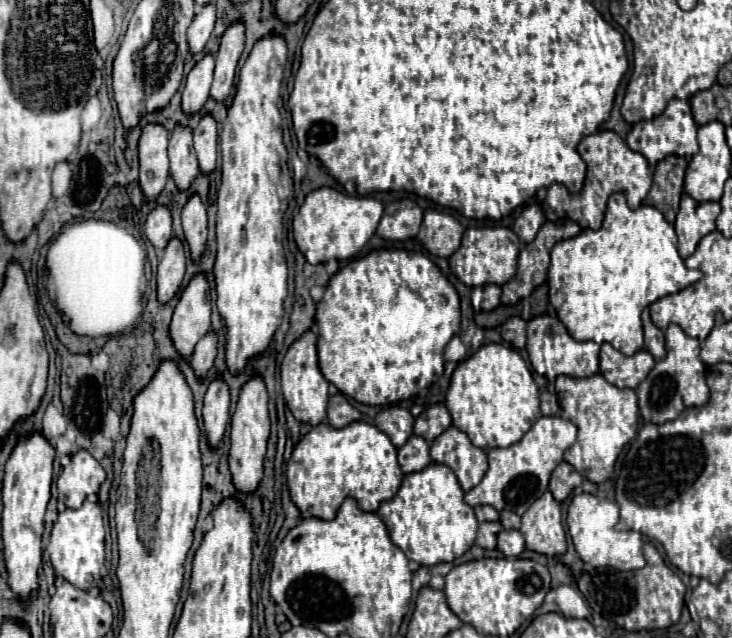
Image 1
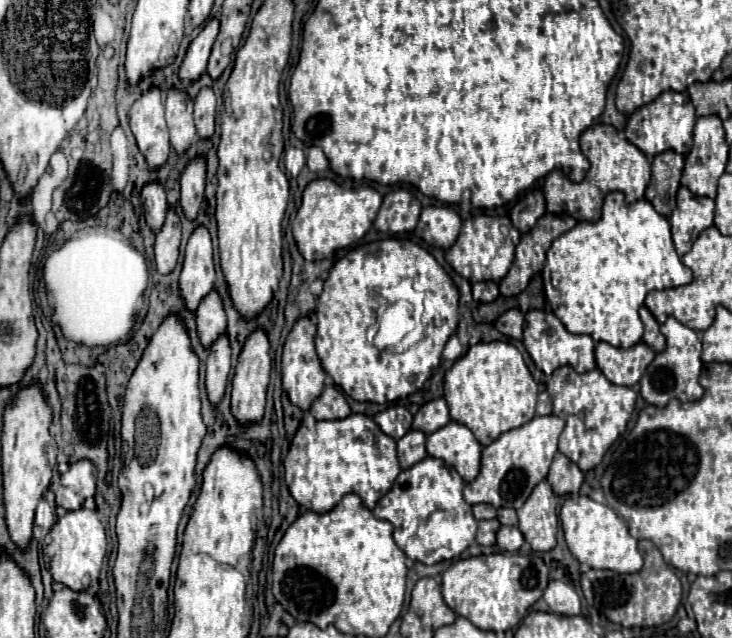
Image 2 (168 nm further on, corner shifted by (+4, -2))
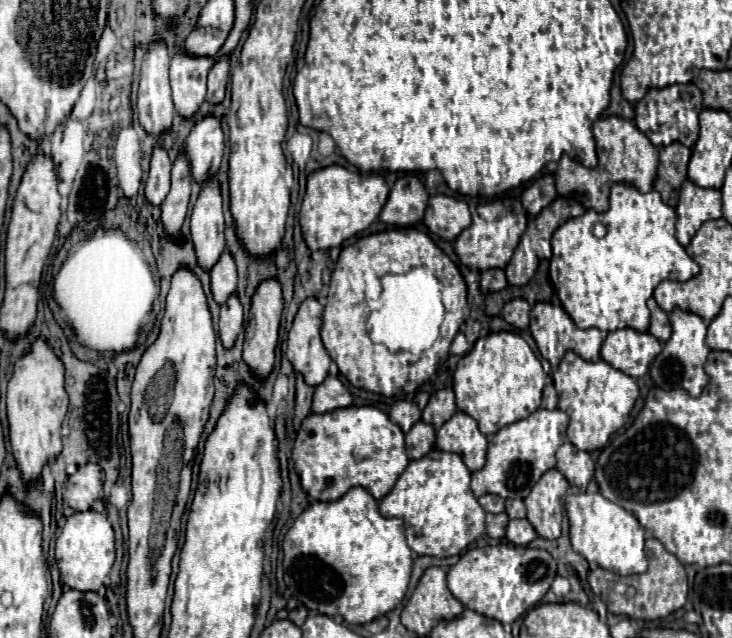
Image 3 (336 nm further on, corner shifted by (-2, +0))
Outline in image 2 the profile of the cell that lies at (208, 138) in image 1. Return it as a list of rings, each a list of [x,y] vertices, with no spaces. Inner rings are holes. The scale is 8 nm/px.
[[[204,87],[194,101],[194,125],[198,129],[200,139],[208,139],[214,135],[214,113],[216,113],[216,97],[212,89]]]

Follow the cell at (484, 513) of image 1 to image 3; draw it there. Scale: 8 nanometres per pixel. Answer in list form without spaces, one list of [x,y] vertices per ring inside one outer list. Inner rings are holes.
[[[484,495],[478,499],[480,505],[484,507],[484,511],[488,513],[502,513],[504,511],[504,499],[496,497],[496,495]]]

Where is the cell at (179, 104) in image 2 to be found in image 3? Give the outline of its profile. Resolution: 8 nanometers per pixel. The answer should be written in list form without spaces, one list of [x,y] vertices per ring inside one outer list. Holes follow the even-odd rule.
[[[176,53],[170,65],[170,85],[176,113],[190,117],[198,111],[206,97],[206,75],[214,65],[212,57],[192,57]]]

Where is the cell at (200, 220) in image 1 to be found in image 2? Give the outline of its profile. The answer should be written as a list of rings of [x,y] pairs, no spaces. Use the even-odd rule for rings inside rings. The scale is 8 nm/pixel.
[[[194,159],[186,167],[180,183],[182,183],[182,195],[180,195],[180,205],[188,221],[196,221],[200,203],[204,197],[204,181],[206,181],[206,163],[204,159]]]

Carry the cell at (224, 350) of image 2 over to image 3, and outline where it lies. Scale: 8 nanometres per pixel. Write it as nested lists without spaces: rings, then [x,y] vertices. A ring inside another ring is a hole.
[[[232,293],[226,303],[220,305],[220,321],[218,321],[218,335],[224,343],[224,347],[232,347],[236,341],[236,335],[242,331],[242,303],[238,299],[238,293]]]

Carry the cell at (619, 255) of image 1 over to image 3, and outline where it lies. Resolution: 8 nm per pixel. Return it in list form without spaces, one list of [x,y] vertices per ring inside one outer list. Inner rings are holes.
[[[614,183],[610,189],[610,207],[604,213],[596,213],[588,209],[580,217],[568,219],[554,233],[550,243],[552,258],[550,259],[549,275],[562,307],[572,317],[572,321],[580,329],[596,327],[604,333],[632,327],[636,331],[648,331],[650,315],[646,301],[652,297],[656,285],[664,279],[670,281],[688,281],[698,275],[698,263],[686,253],[686,249],[676,239],[676,211],[662,203],[658,191],[640,193],[636,187],[626,183]],[[592,221],[600,221],[606,225],[606,235],[602,239],[592,235]]]

